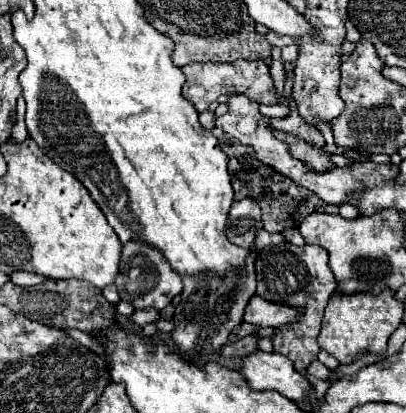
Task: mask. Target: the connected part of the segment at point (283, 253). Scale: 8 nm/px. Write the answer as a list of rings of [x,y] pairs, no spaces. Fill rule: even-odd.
[[[283,242],[281,246],[267,246],[257,256],[255,272],[257,272],[257,292],[255,292],[257,296],[269,302],[287,304],[287,306],[301,310],[300,318],[291,324],[276,328],[271,340],[273,340],[275,352],[281,352],[283,356],[291,358],[293,366],[299,372],[305,372],[307,366],[317,358],[321,350],[317,344],[317,336],[320,333],[329,296],[337,288],[335,276],[329,268],[327,250],[321,246],[313,246],[313,244],[293,246],[289,242]]]

